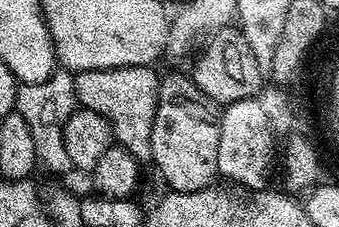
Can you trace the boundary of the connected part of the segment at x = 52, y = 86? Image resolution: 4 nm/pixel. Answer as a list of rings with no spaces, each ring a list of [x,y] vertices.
[[[57,68],[47,80],[27,82],[17,87],[16,113],[21,114],[23,120],[27,120],[27,128],[31,128],[38,163],[53,174],[65,174],[73,170],[71,156],[67,156],[67,147],[63,145],[65,121],[79,106],[73,79],[74,75],[68,69]]]

